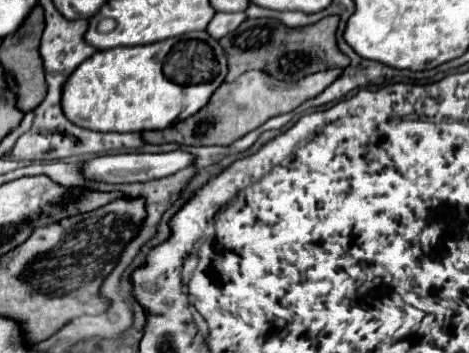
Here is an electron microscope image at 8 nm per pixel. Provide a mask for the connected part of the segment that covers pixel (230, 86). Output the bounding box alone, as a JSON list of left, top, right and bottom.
[143,70,343,146]

